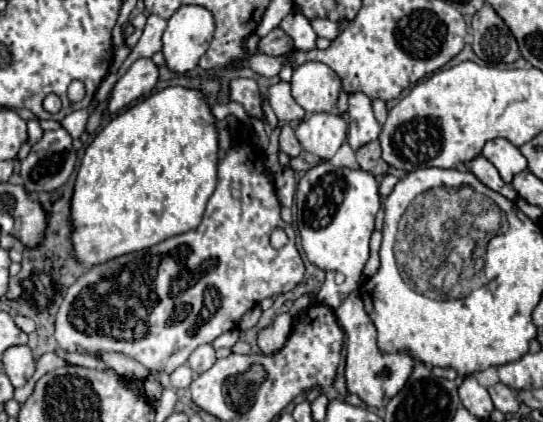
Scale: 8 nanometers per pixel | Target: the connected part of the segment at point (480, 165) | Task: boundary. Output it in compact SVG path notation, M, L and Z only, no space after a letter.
M474 157L474 159L466 161L464 165L466 165L466 169L472 171L484 185L488 185L490 189L494 189L494 191L498 191L500 195L508 197L510 201L518 197L516 191L514 191L510 185L506 185L506 183L502 181L502 177L498 175L496 167L494 167L488 159L484 159L484 157Z

